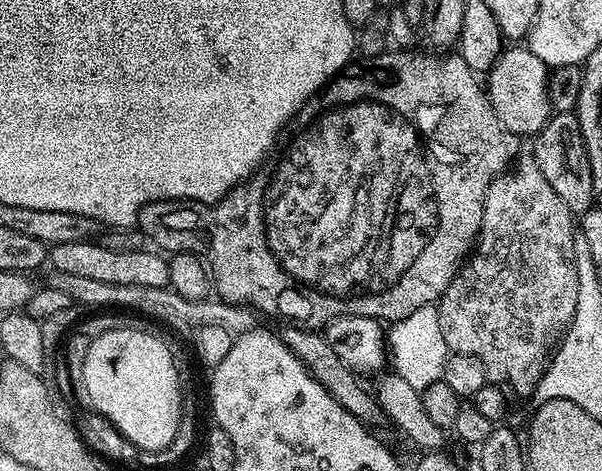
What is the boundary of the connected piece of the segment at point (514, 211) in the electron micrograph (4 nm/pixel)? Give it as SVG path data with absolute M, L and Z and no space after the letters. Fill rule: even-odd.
M533 159L522 161L517 161L490 182L484 196L476 249L463 261L457 276L436 305L447 351L476 356L476 360L484 364L491 383L505 384L511 391L514 389L518 394L530 396L542 378L542 365L556 339L566 330L576 312L577 270L573 256L576 218L564 200L549 187Z

